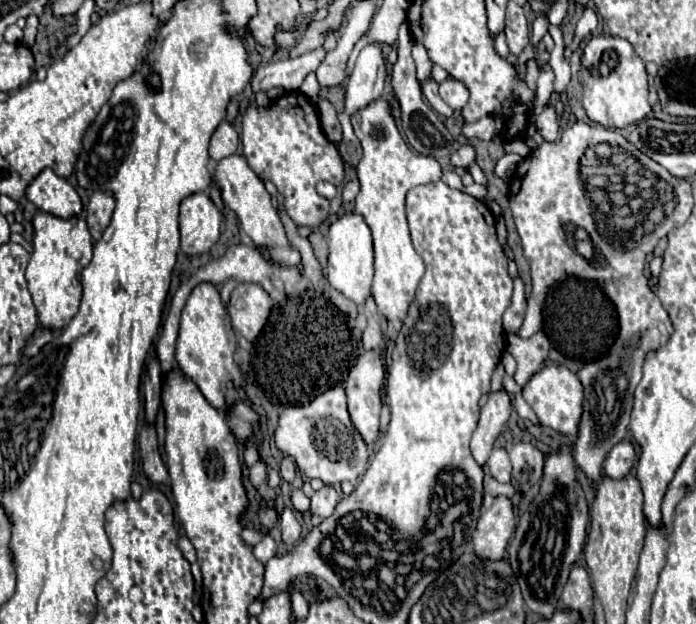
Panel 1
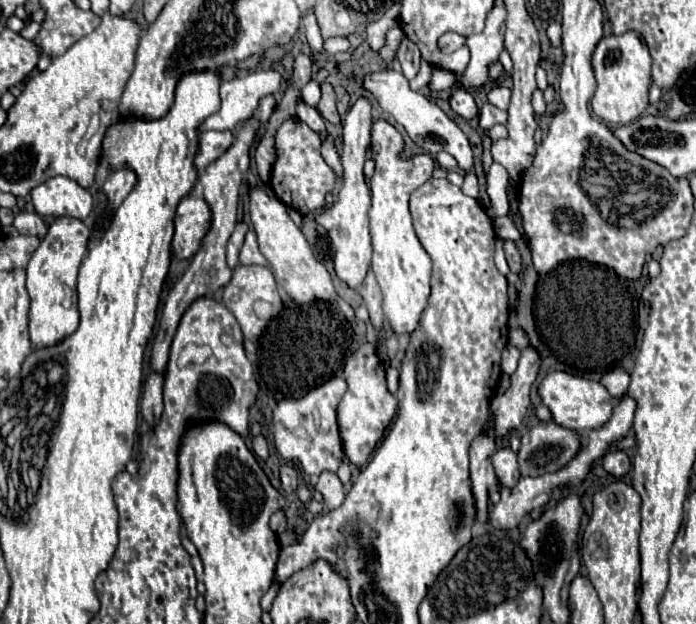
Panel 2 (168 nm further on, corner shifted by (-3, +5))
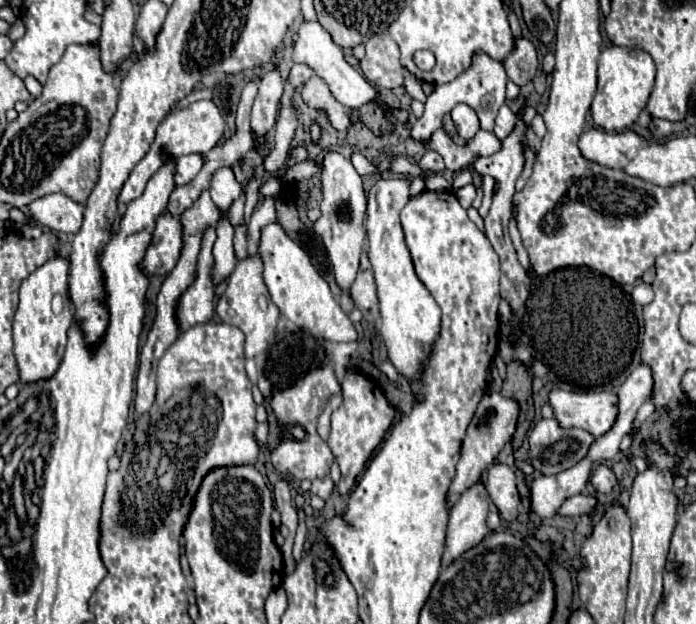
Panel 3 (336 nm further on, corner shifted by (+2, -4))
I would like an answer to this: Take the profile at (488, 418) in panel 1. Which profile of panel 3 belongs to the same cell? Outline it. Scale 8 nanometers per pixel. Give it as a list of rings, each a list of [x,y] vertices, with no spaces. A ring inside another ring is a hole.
[[[478,482],[470,492],[462,494],[462,500],[450,510],[446,544],[442,554],[442,568],[458,560],[466,550],[478,546],[488,534],[488,496],[482,482]]]

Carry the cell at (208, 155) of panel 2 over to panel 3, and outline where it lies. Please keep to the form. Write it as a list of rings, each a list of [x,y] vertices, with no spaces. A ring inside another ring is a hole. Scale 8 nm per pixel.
[[[188,154],[188,156],[180,156],[176,160],[176,170],[174,170],[174,184],[176,186],[184,186],[188,184],[202,168],[204,160],[202,154]]]

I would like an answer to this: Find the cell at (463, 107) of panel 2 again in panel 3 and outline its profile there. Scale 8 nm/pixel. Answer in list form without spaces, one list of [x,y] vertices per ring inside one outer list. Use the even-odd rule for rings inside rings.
[[[458,104],[458,106],[452,110],[452,120],[454,120],[454,126],[456,126],[458,134],[460,134],[464,140],[474,138],[474,134],[480,130],[476,112],[474,112],[470,106],[466,106],[466,104]]]

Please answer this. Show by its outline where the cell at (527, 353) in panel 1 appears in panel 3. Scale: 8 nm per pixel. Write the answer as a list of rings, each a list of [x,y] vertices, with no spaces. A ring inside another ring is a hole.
[[[490,392],[480,400],[476,414],[466,430],[464,442],[462,442],[462,450],[460,450],[460,460],[456,464],[456,476],[448,488],[448,496],[446,496],[446,504],[448,508],[452,508],[456,504],[456,500],[474,484],[478,484],[478,480],[482,478],[482,474],[486,472],[486,468],[494,462],[494,458],[498,456],[498,452],[502,450],[502,446],[512,438],[514,430],[516,430],[516,418],[518,418],[518,404],[510,398],[490,398]]]

